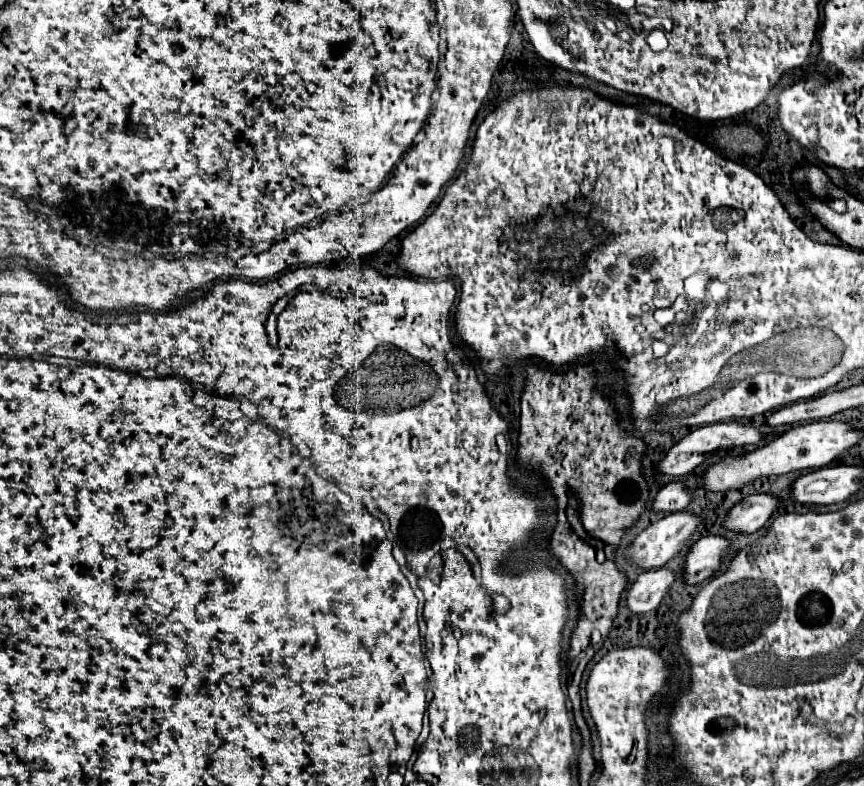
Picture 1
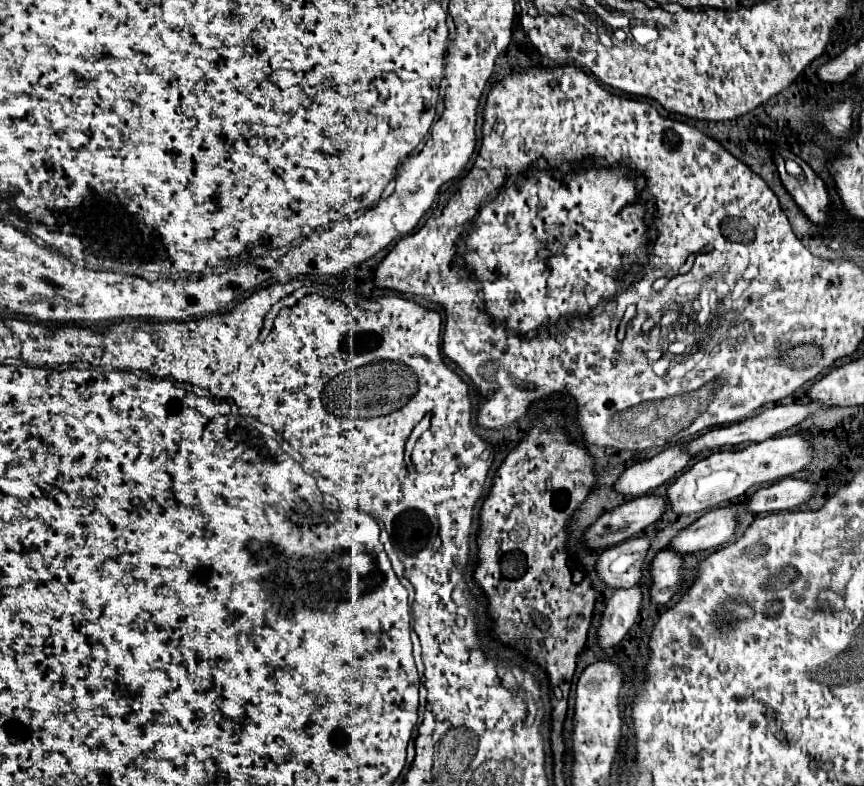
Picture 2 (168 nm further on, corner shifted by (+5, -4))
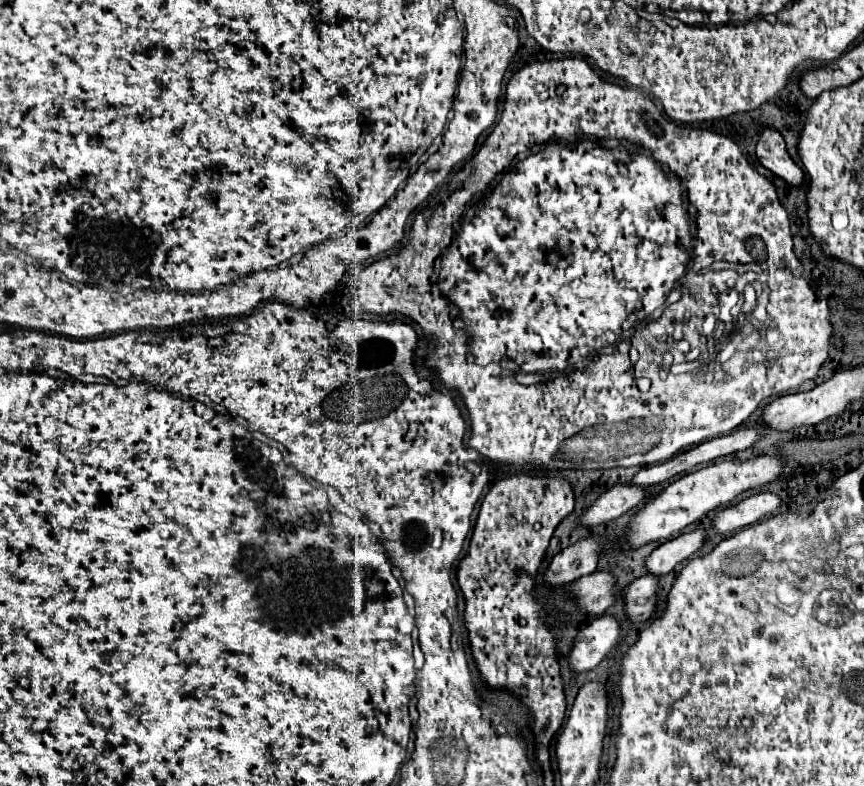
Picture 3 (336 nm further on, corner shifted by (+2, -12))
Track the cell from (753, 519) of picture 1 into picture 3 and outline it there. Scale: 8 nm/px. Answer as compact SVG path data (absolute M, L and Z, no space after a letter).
M699 528L667 540L657 550L653 550L651 556L645 560L647 572L651 572L655 576L669 574L677 564L685 562L695 552L699 552L705 542L707 542L707 532L699 530Z

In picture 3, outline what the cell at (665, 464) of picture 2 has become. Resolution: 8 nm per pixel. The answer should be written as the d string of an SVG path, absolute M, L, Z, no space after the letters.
M617 484L601 494L591 508L585 510L581 522L585 526L597 526L609 520L617 520L621 514L637 508L643 500L647 500L649 488L635 484Z

